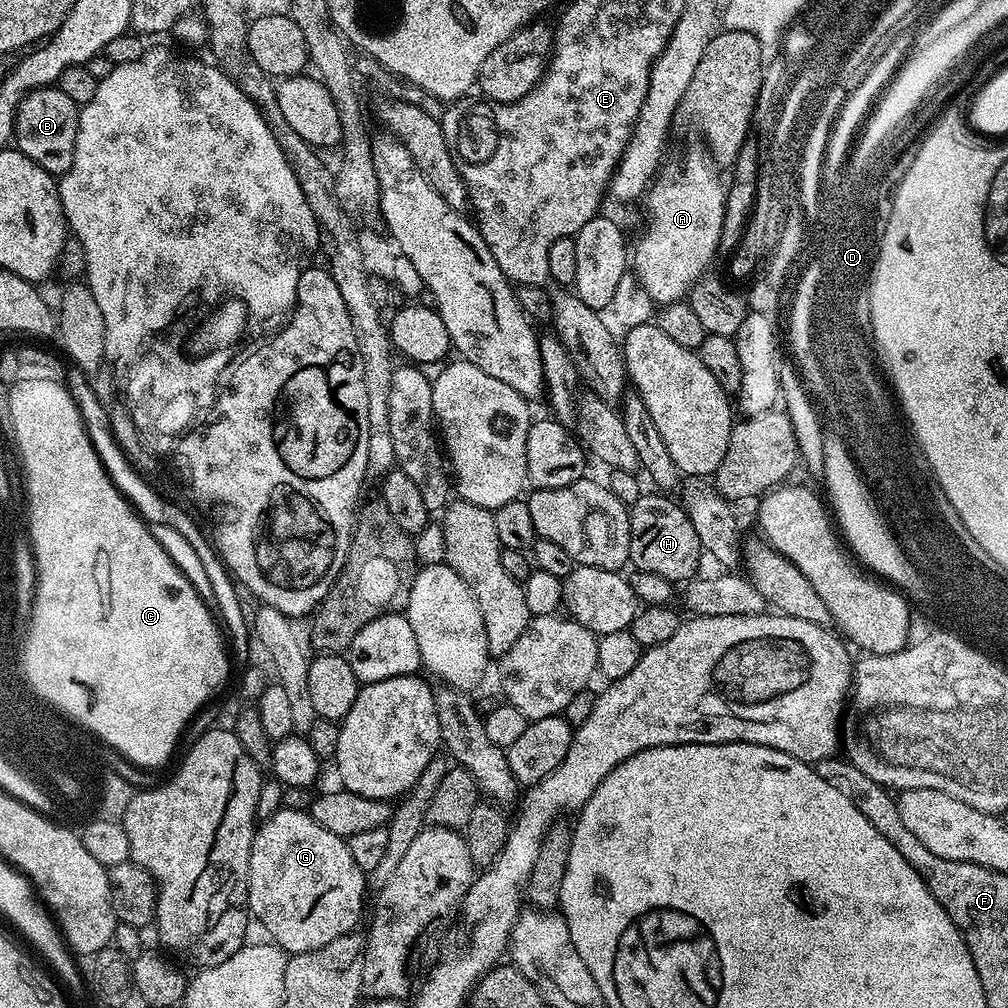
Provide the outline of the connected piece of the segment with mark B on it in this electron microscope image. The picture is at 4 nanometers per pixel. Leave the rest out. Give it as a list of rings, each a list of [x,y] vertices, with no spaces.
[[[59,86],[34,88],[27,92],[16,107],[16,127],[14,144],[26,158],[30,158],[42,170],[59,178],[70,170],[74,162],[74,142],[78,134],[78,118],[80,108],[66,94],[62,94]]]

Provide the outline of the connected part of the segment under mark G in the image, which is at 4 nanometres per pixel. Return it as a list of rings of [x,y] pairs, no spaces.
[[[280,806],[257,827],[250,850],[248,911],[285,953],[318,950],[343,935],[355,933],[360,919],[366,916],[364,892],[366,873],[350,855],[347,839],[318,826],[307,811]]]

